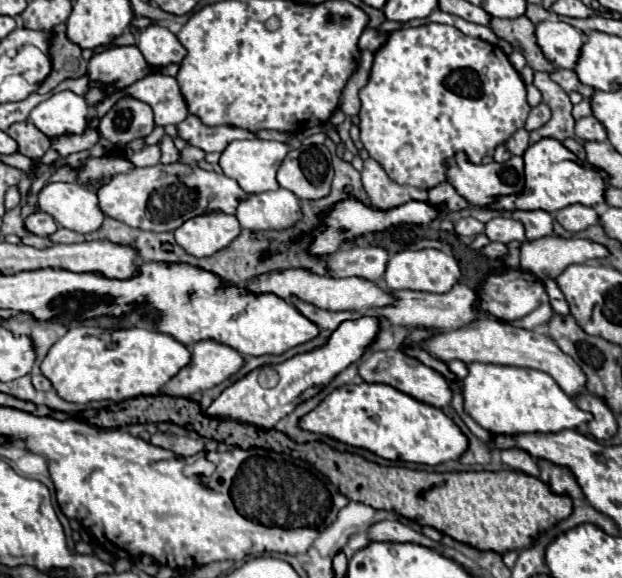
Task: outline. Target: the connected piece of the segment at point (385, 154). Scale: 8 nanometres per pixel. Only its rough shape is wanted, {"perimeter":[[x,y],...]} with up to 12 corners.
{"perimeter":[[448,24],[396,30],[360,140],[402,186],[480,164],[530,114],[508,56]]}

